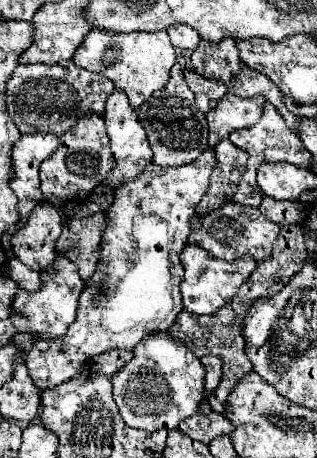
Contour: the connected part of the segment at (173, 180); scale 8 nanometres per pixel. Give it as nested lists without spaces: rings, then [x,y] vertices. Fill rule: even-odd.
[[[226,94],[222,100],[218,100],[218,106],[206,114],[208,118],[208,148],[190,164],[180,168],[162,168],[156,164],[146,166],[146,170],[134,178],[134,182],[128,182],[126,186],[120,186],[114,190],[114,202],[104,212],[108,216],[108,228],[104,232],[102,240],[102,260],[96,268],[96,274],[86,280],[86,290],[80,296],[78,306],[78,318],[68,328],[68,332],[58,340],[38,340],[32,344],[26,366],[30,372],[30,378],[34,380],[36,388],[40,392],[50,390],[62,382],[68,382],[70,378],[78,376],[82,372],[82,364],[86,364],[90,358],[112,350],[112,348],[124,348],[134,350],[148,334],[152,332],[168,332],[170,326],[176,322],[176,316],[182,312],[182,298],[180,298],[180,282],[184,276],[184,268],[180,264],[180,254],[186,246],[186,238],[190,234],[192,218],[196,216],[196,206],[202,200],[202,196],[208,190],[208,180],[212,174],[212,168],[216,164],[214,156],[214,144],[228,138],[230,132],[248,128],[258,122],[262,116],[262,98],[238,98],[234,94]]]

